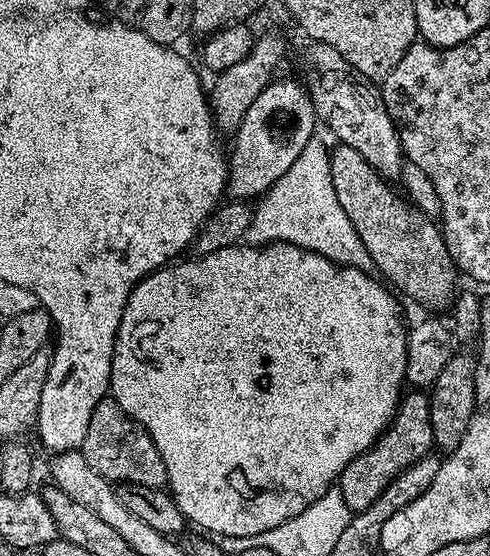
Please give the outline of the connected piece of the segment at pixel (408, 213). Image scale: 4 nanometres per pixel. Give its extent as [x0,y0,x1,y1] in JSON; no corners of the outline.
[330,143,460,309]

